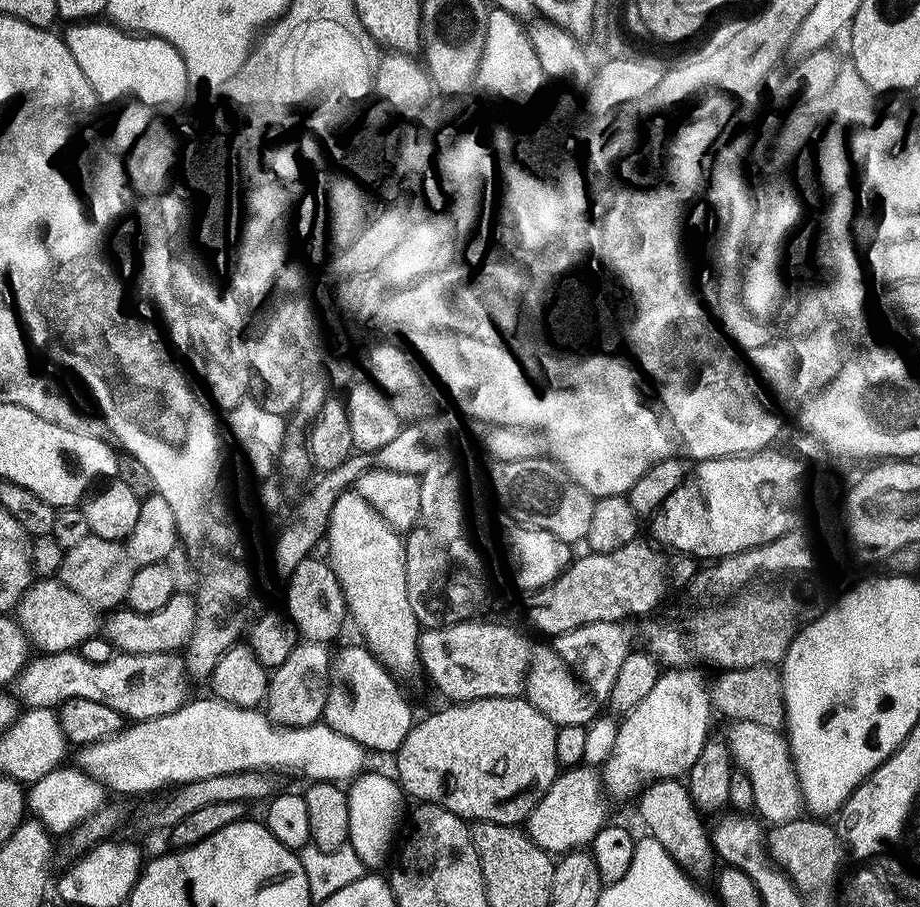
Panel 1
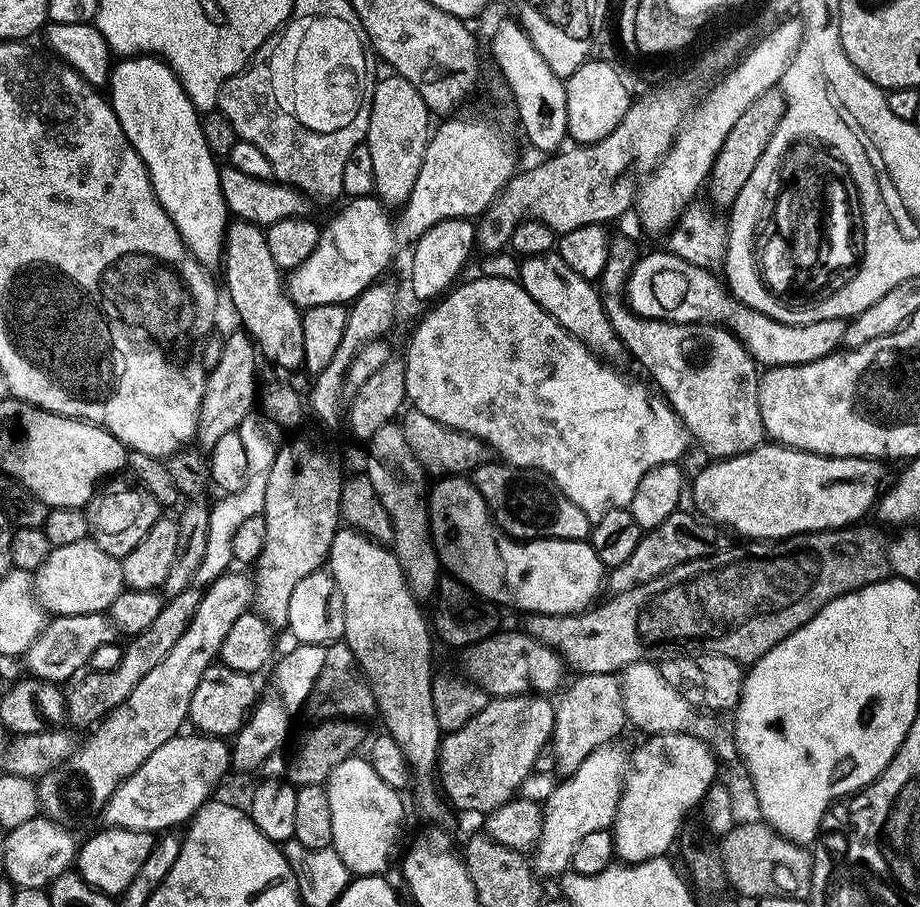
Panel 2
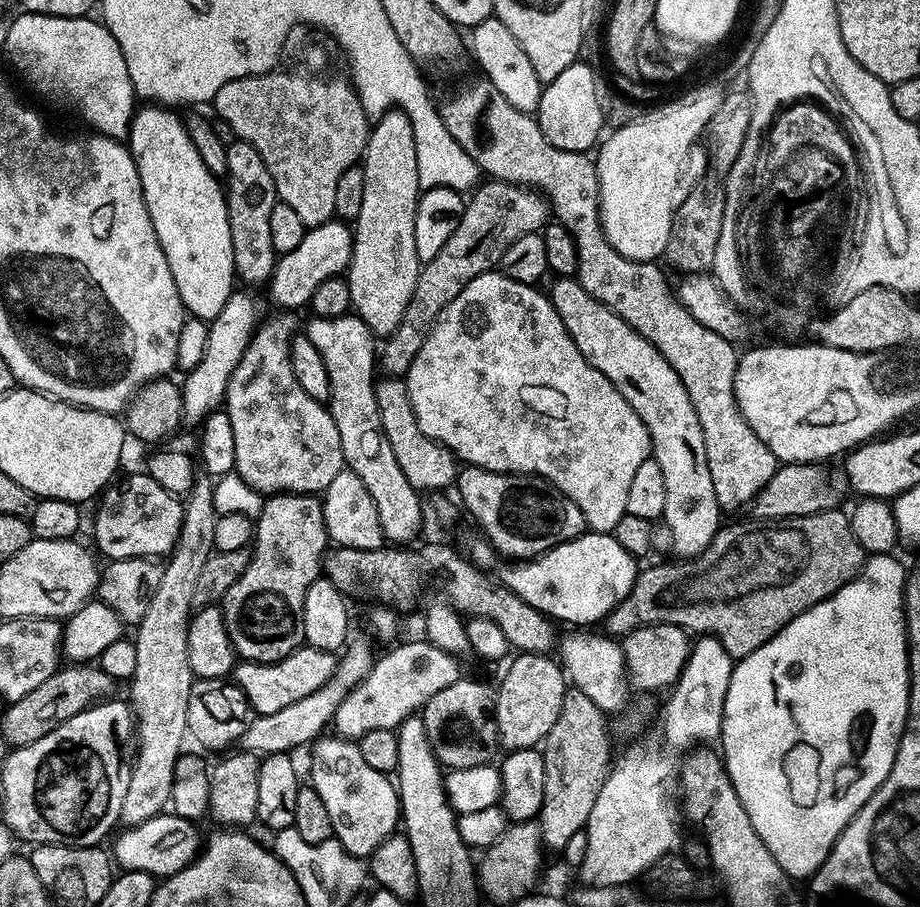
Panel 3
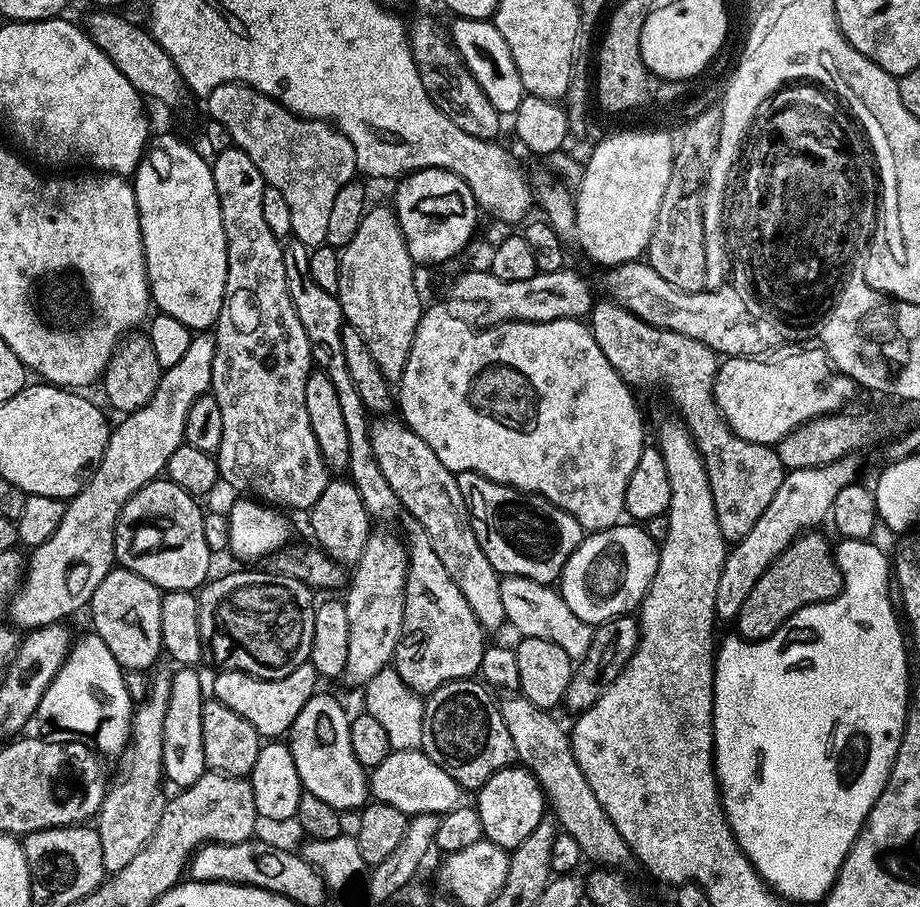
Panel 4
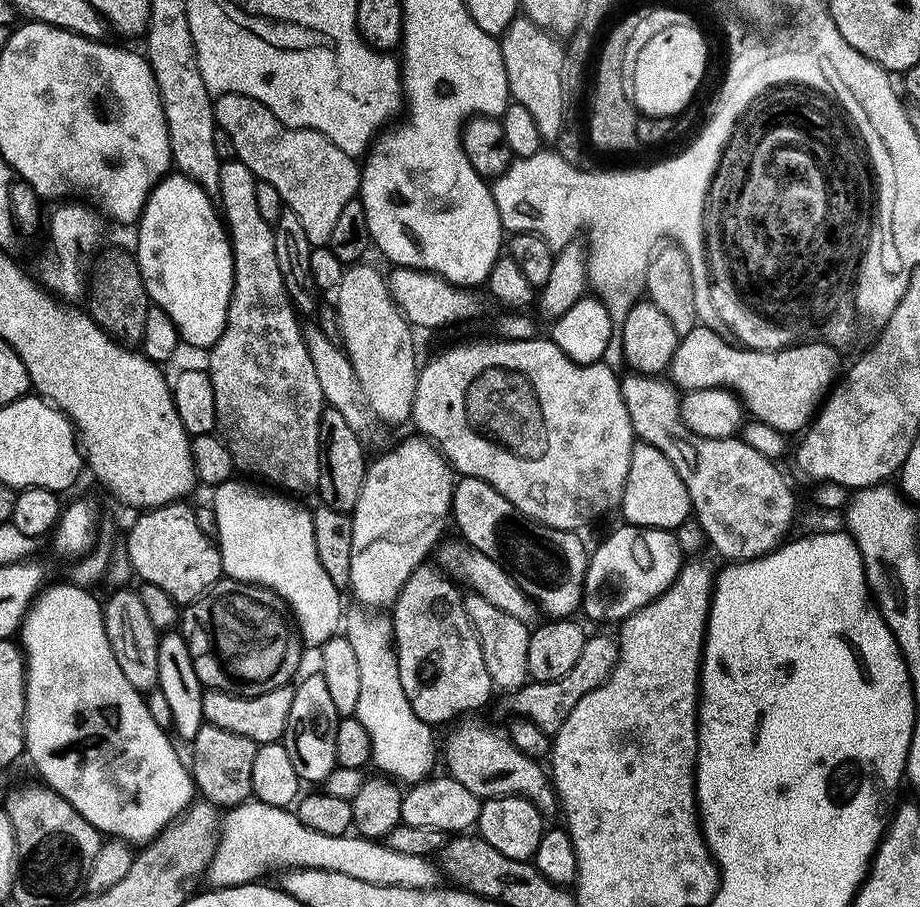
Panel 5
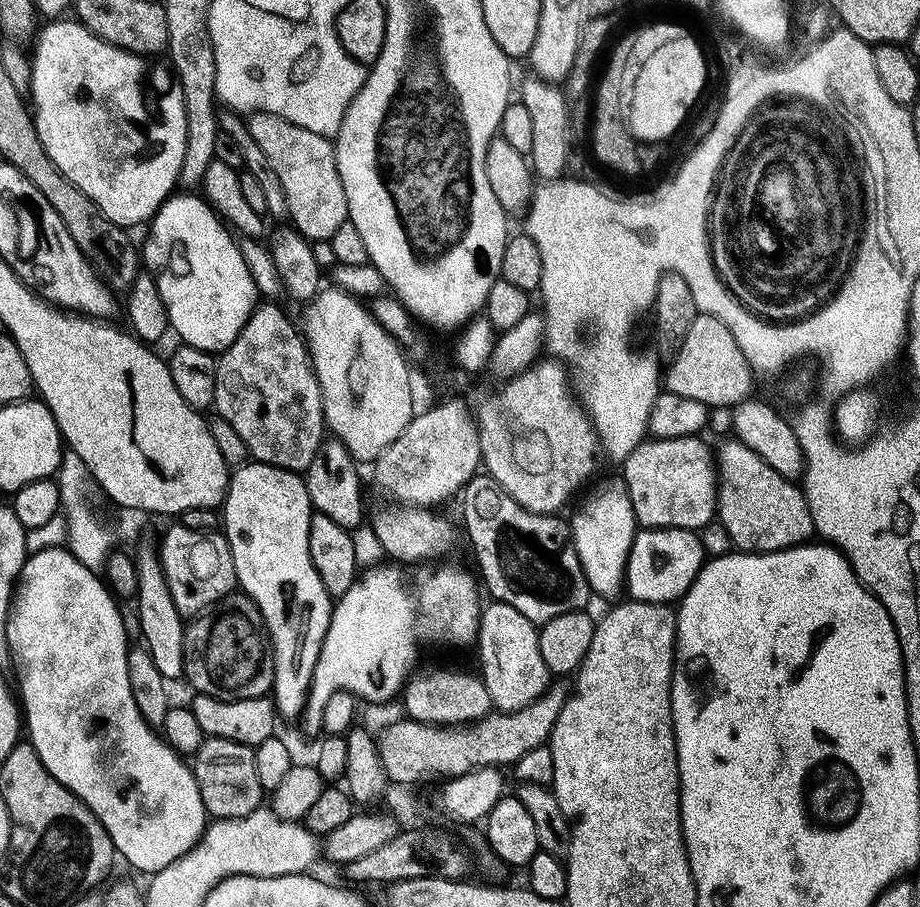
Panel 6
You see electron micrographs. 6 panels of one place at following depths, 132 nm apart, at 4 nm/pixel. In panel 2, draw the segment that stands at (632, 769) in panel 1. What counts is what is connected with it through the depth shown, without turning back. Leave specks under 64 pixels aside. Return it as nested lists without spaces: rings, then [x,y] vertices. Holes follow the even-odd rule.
[[[613,742],[594,750],[594,754],[590,754],[590,758],[586,758],[572,776],[559,781],[561,784],[549,794],[548,801],[543,801],[542,830],[530,856],[533,869],[541,877],[559,877],[567,873],[578,842],[582,842],[586,834],[594,834],[594,830],[611,829],[612,821],[616,819],[620,791],[624,789],[624,773],[630,767],[629,753],[624,753],[618,745]]]

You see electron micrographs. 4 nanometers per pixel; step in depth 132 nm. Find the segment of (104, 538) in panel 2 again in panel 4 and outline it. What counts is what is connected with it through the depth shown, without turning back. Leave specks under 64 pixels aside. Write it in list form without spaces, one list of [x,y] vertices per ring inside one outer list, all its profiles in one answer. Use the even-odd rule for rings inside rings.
[[[167,478],[150,480],[120,510],[116,520],[115,559],[127,561],[124,559],[129,552],[132,569],[164,592],[199,589],[209,579],[214,553],[203,533],[205,513],[196,504],[199,504],[197,497],[182,490],[174,481]]]

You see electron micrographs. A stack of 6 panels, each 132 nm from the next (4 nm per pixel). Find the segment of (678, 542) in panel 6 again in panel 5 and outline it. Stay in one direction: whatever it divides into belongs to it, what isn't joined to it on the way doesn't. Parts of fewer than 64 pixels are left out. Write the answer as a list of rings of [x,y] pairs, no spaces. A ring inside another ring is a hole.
[[[625,523],[623,527],[614,529],[596,549],[591,549],[588,569],[584,572],[582,612],[592,620],[623,622],[627,616],[649,604],[655,596],[663,594],[682,567],[682,553],[671,531],[662,528],[638,528],[629,523]]]

